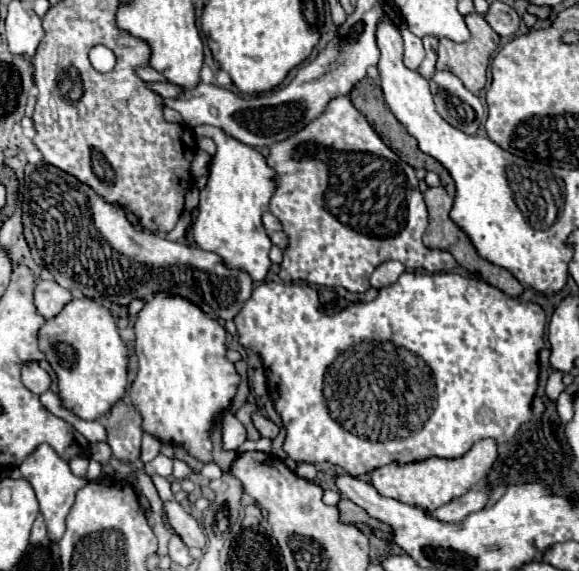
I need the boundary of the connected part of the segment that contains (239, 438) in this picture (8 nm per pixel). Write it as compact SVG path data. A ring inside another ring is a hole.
M226 414L222 420L222 448L236 450L246 440L246 430L234 414Z

